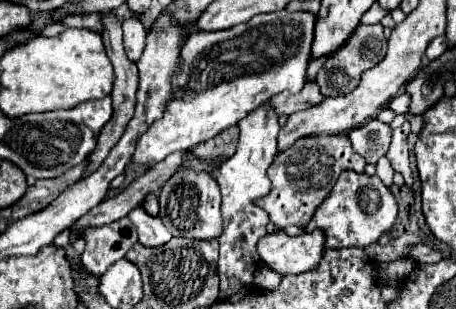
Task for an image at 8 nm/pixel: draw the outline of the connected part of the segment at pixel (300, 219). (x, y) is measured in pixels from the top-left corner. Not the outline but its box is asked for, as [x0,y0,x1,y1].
[258,134,366,230]

